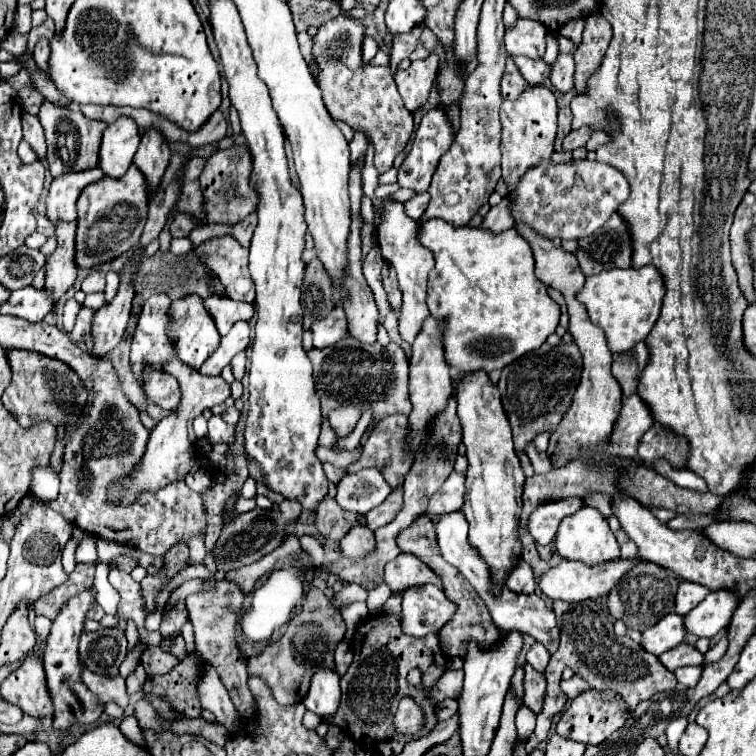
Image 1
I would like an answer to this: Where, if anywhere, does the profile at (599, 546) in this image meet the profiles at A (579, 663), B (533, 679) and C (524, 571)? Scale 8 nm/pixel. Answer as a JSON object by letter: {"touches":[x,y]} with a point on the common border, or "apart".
{"A":"apart","B":"apart","C":"apart"}

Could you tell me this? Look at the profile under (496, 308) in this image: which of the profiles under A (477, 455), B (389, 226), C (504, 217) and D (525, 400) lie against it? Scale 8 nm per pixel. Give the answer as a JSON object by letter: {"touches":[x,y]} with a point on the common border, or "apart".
{"A":{"touches":[475,371]},"B":{"touches":[430,270]},"C":{"touches":[495,233]},"D":{"touches":[523,355]}}

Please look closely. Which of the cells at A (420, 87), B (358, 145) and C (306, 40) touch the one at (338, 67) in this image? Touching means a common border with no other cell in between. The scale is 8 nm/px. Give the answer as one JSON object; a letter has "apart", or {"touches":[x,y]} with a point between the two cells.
{"A":{"touches":[400,95]},"B":{"touches":[360,131]},"C":{"touches":[314,58]}}

